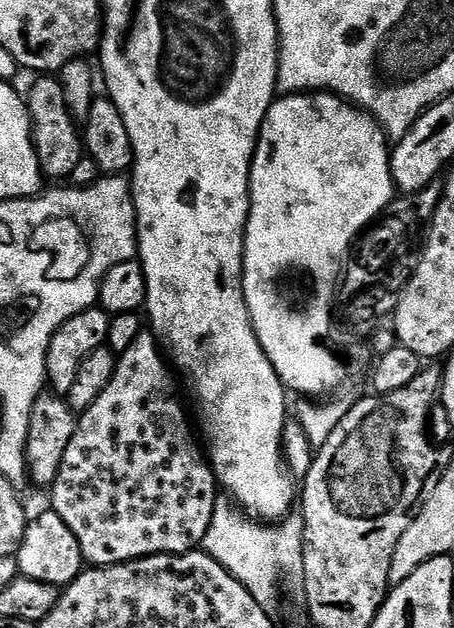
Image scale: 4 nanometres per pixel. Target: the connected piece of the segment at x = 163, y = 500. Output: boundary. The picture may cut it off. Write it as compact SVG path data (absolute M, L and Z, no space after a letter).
M140 334L136 337L136 341L132 341L132 349L118 356L116 373L112 373L112 381L108 381L108 389L104 389L104 393L100 393L100 397L92 401L87 411L77 416L78 424L72 433L72 441L68 441L68 449L64 449L64 461L60 461L60 469L56 473L48 494L54 502L51 503L52 510L60 517L60 521L64 521L64 525L68 525L68 529L72 529L76 541L80 541L80 553L83 560L90 567L114 567L118 563L130 563L134 559L143 559L149 555L185 555L187 551L201 548L204 533L208 533L214 504L220 498L220 484L214 477L214 468L210 465L199 436L196 431L196 436L194 436L194 431L190 428L190 419L186 416L186 407L182 404L181 397L178 396L178 387L174 384L173 374L175 375L175 372L158 340L153 334Z

